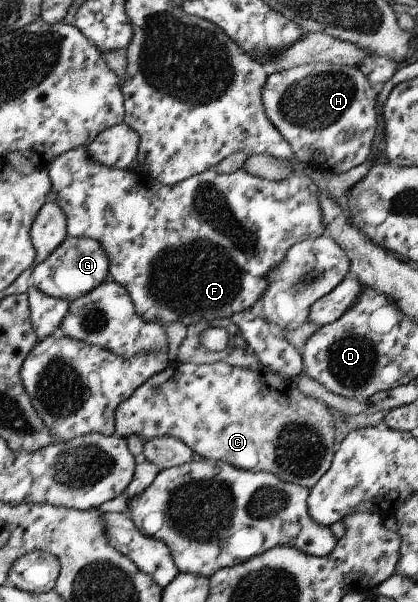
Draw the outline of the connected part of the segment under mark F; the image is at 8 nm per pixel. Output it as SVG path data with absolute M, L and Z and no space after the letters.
M88 145L78 147L56 157L47 169L52 189L57 193L56 204L64 212L66 217L66 232L74 238L91 238L101 243L110 260L109 279L125 286L134 302L137 313L147 322L161 323L164 327L170 323L180 321L183 325L199 323L201 320L219 324L219 319L231 318L239 312L252 310L254 303L262 298L269 285L269 275L275 267L282 264L286 259L287 250L295 244L309 238L316 238L326 231L323 225L322 209L318 197L322 191L321 187L307 175L289 176L281 181L271 181L259 176L251 175L244 167L230 174L219 173L214 167L206 172L188 177L179 184L165 185L151 177L147 171L135 171L133 169L117 169L107 167L102 163L92 160Z

